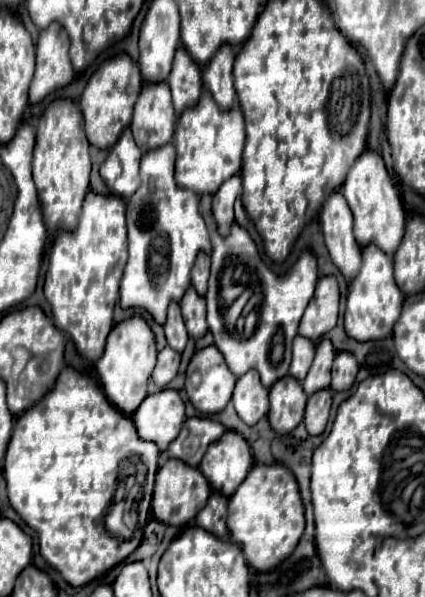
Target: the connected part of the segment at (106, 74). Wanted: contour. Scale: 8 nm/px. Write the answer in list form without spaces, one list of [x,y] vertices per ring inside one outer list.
[[[119,55],[113,59],[107,59],[101,63],[101,67],[91,75],[81,99],[79,107],[85,119],[85,131],[87,139],[93,147],[97,149],[111,149],[113,143],[117,143],[121,131],[129,127],[131,115],[133,115],[133,105],[139,97],[139,91],[143,87],[143,79],[139,73],[139,67],[131,57]]]

